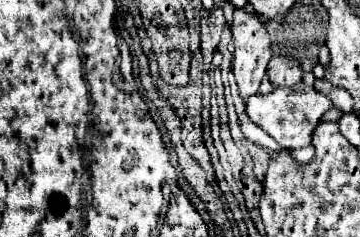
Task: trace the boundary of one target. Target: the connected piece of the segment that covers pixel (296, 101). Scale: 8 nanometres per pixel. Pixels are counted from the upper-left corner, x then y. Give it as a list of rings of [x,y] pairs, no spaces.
[[[277,87],[265,97],[257,93],[257,95],[247,99],[249,119],[255,125],[259,125],[267,135],[271,135],[285,149],[295,149],[295,147],[309,145],[313,129],[317,127],[323,113],[331,107],[333,107],[331,101],[315,89],[311,89],[309,93],[301,93],[301,91],[295,91],[293,87]]]

